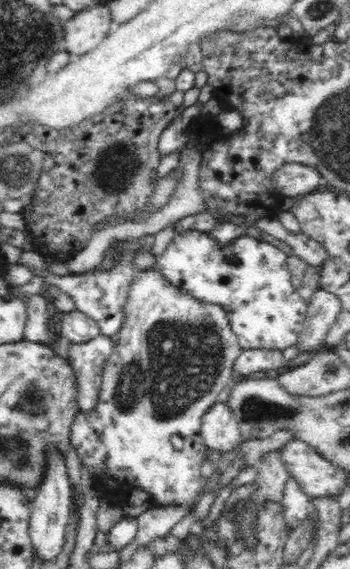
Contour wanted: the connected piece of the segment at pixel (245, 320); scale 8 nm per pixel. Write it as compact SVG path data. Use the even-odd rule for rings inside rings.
M185 230L178 232L172 242L166 247L166 250L162 252L157 259L156 268L158 268L160 273L162 273L162 276L166 278L166 281L170 282L170 285L174 285L188 292L188 294L194 296L194 298L198 299L200 302L220 306L228 314L231 329L237 336L237 341L242 349L276 349L282 351L297 344L297 336L300 330L304 328L305 317L308 310L308 304L304 303L296 288L290 283L291 275L290 271L288 271L286 258L288 258L288 254L284 253L281 249L278 249L270 243L257 240L250 235L240 236L240 238L236 238L234 242L230 242L230 244L226 244L226 246L220 246L209 233L200 232L198 230Z

